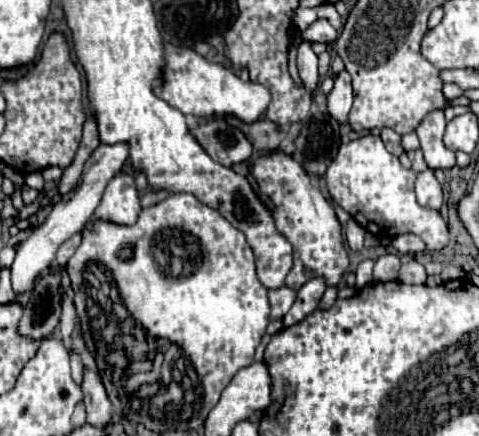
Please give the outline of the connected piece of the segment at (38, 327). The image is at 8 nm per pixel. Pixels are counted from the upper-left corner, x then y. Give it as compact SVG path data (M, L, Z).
M52 265L52 267L54 267L54 271L40 277L40 281L30 291L30 299L24 305L24 315L18 321L18 333L22 333L22 337L46 339L58 327L58 321L62 315L62 275L60 275L60 271L64 267L60 267L60 265Z

